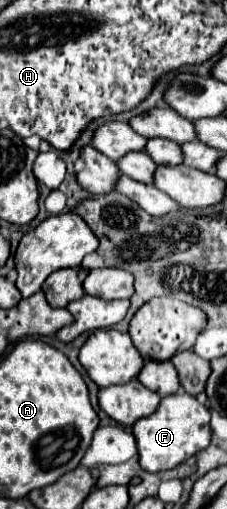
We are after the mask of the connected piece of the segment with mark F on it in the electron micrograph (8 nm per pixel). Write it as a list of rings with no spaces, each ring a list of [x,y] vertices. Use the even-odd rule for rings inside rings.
[[[175,393],[175,395],[163,397],[153,415],[143,417],[133,425],[141,467],[147,469],[149,473],[165,471],[165,469],[177,467],[187,457],[193,457],[195,453],[203,451],[211,441],[209,419],[211,419],[209,409],[187,393],[183,395]]]

